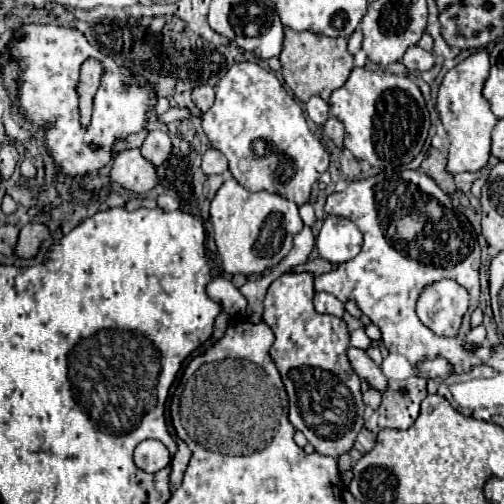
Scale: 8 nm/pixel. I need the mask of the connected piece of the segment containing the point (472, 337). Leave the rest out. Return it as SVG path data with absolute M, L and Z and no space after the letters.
M484 325L472 329L472 331L468 333L468 337L466 337L466 349L468 349L468 351L474 351L476 345L482 345L482 343L484 343L486 334L486 331L484 331Z

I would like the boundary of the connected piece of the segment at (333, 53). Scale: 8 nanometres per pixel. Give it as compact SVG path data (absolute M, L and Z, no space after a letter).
M284 27L284 49L280 53L282 77L284 83L294 91L300 101L308 101L312 95L320 95L322 99L330 99L330 93L346 83L350 71L354 67L354 57L346 47L344 37L322 37L310 31L298 33L290 27Z

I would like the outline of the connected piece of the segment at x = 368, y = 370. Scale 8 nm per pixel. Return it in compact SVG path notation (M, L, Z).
M350 347L348 349L348 359L350 359L350 365L354 369L354 373L368 381L368 385L380 393L386 393L388 391L388 377L382 373L382 369L366 355L366 351L362 349L354 349Z

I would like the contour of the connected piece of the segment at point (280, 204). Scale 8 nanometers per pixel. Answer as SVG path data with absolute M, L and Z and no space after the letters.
M228 179L210 203L210 221L214 225L214 241L222 257L226 273L260 275L264 269L280 263L292 247L294 235L304 227L298 207L268 191L248 191L238 181Z

